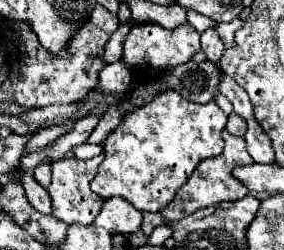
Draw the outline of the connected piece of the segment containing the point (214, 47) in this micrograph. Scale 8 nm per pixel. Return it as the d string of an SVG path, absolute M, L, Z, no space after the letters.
M206 29L202 33L202 51L204 51L206 59L212 63L218 63L218 59L222 57L224 45L222 45L222 41L214 29Z

